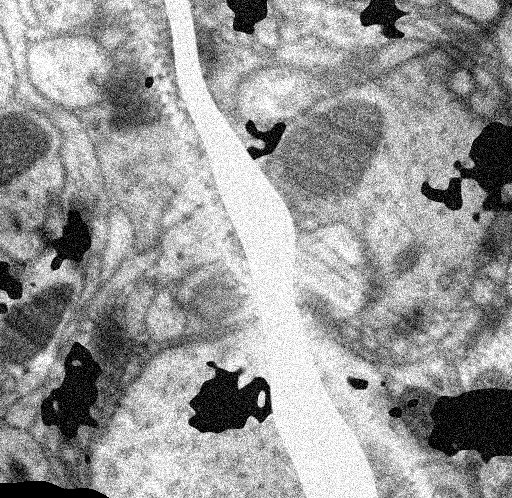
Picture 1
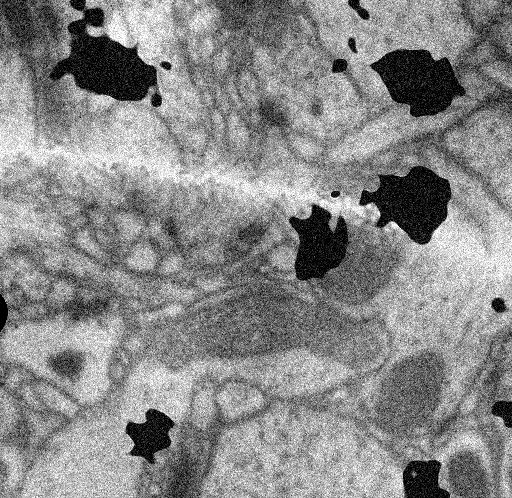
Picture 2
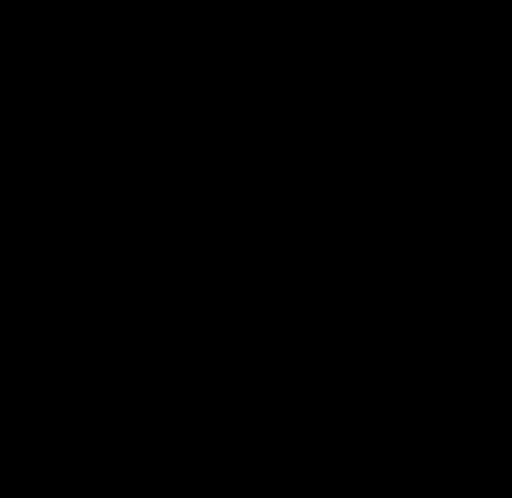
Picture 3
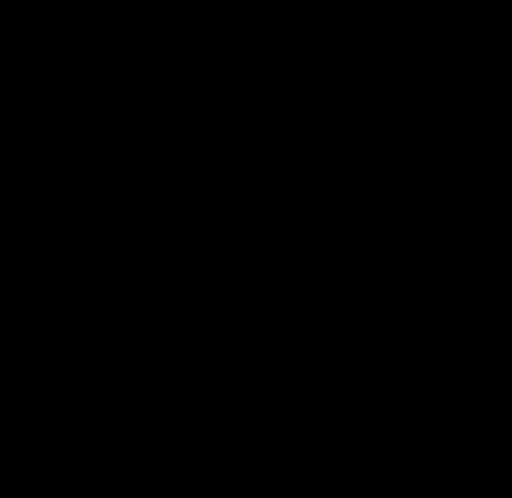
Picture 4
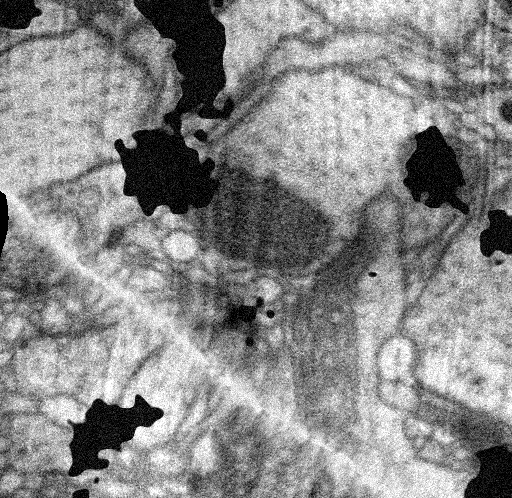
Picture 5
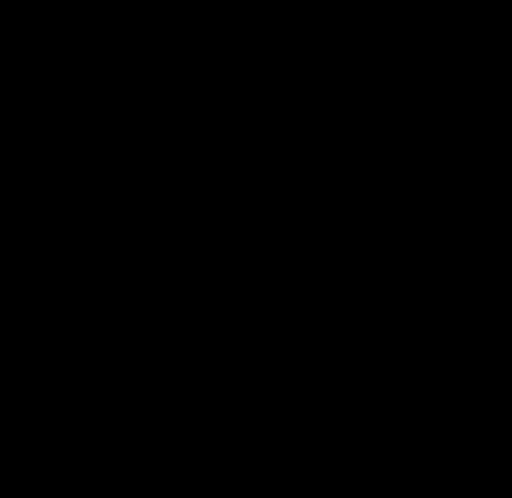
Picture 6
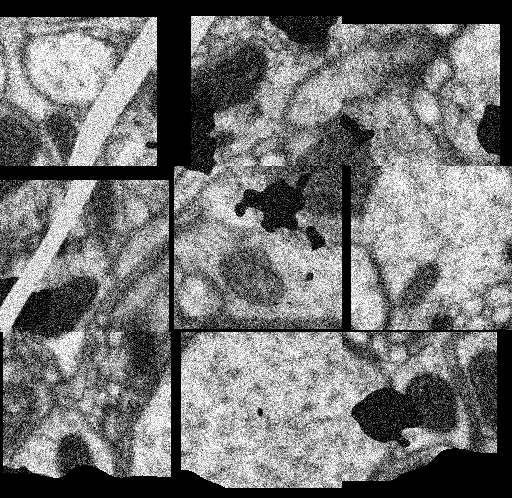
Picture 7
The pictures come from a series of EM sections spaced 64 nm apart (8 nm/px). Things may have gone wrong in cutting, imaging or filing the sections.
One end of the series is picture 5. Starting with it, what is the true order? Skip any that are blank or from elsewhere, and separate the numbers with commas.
5, 2, 7, 1

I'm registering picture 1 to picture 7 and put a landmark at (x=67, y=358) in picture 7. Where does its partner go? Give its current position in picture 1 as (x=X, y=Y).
(x=26, y=379)

